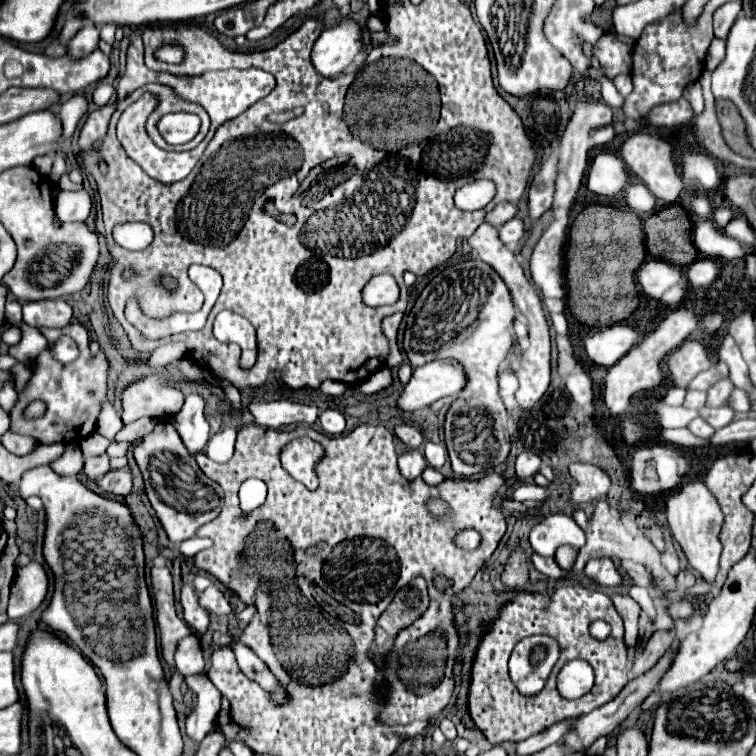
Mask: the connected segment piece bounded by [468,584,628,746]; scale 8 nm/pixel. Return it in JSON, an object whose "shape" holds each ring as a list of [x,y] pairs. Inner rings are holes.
{"shape":[[[566,584],[556,588],[552,596],[538,596],[538,594],[518,594],[510,604],[506,604],[500,612],[500,618],[490,624],[488,634],[484,634],[482,644],[478,648],[474,666],[472,666],[472,682],[470,682],[470,696],[468,706],[472,720],[484,732],[490,744],[502,742],[520,742],[528,736],[534,736],[552,724],[588,714],[602,704],[614,700],[618,692],[628,684],[628,666],[626,666],[626,646],[624,646],[624,624],[618,612],[614,610],[610,598],[602,592],[588,590],[580,584]],[[592,620],[606,620],[612,626],[612,634],[600,642],[590,636],[588,626]],[[532,634],[548,634],[560,642],[562,654],[558,664],[554,666],[546,688],[538,696],[520,696],[516,686],[508,676],[508,658],[512,648],[526,636]],[[580,658],[586,660],[596,674],[594,688],[582,696],[580,700],[564,700],[556,688],[556,676],[564,664],[570,660]]]}

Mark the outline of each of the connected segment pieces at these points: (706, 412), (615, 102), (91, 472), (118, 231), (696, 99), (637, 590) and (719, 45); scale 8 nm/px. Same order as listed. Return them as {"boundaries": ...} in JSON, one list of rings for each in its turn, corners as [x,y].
{"boundaries":[[[[722,406],[722,408],[702,408],[700,414],[702,414],[702,418],[704,418],[710,426],[722,428],[722,426],[726,426],[726,424],[730,424],[730,422],[734,420],[734,414],[736,414],[736,412],[734,412],[732,408]]],[[[602,76],[602,78],[600,78],[600,84],[602,84],[602,98],[604,98],[604,102],[606,102],[606,104],[610,104],[612,108],[620,108],[624,98],[616,92],[616,88],[614,88],[612,80],[610,80],[608,76]]],[[[102,454],[102,456],[94,456],[94,458],[86,458],[86,464],[84,464],[82,472],[90,480],[94,480],[98,476],[104,476],[108,470],[110,470],[110,456]]],[[[126,222],[126,224],[118,224],[112,232],[114,240],[128,248],[128,250],[142,250],[148,248],[154,240],[154,232],[150,228],[150,224],[146,222]]],[[[694,82],[694,84],[686,86],[684,96],[690,100],[690,104],[694,108],[694,114],[700,116],[704,112],[704,98],[702,98],[702,86],[700,86],[700,82]]],[[[630,586],[628,594],[642,606],[642,610],[654,610],[654,602],[650,600],[648,596],[648,590],[646,588],[640,588],[640,586]]],[[[714,38],[712,44],[710,44],[710,48],[708,48],[708,54],[706,54],[706,68],[708,68],[710,72],[724,60],[724,52],[726,52],[724,40]]]]}

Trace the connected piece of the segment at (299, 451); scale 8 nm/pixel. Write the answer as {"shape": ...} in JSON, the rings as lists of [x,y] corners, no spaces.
{"shape":[[[296,438],[282,450],[282,466],[309,490],[318,488],[318,478],[312,466],[318,462],[322,450],[310,438]]]}

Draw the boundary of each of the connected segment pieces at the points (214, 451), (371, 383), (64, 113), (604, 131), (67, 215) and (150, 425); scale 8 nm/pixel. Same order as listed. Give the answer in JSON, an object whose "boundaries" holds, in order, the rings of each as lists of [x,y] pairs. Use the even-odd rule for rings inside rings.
{"boundaries":[[[[226,428],[218,434],[214,434],[208,442],[206,456],[214,462],[228,462],[234,454],[234,440],[236,440],[236,430]]],[[[384,368],[384,370],[378,370],[374,374],[370,374],[366,380],[362,380],[360,384],[356,384],[356,388],[364,394],[378,394],[386,388],[390,388],[394,382],[394,376],[392,376],[392,370],[390,368]]],[[[80,92],[61,105],[59,114],[62,124],[64,124],[64,138],[74,134],[80,120],[87,113],[88,102],[90,102],[90,98],[86,98],[86,94]]],[[[606,126],[606,128],[598,128],[594,134],[592,134],[592,144],[594,146],[604,146],[608,142],[612,142],[616,136],[614,128],[612,126]]],[[[60,190],[56,198],[56,214],[64,222],[84,222],[90,216],[92,198],[88,190]]],[[[142,418],[142,420],[136,420],[128,426],[124,426],[118,434],[116,434],[116,440],[128,440],[128,442],[134,442],[134,440],[140,440],[140,436],[146,436],[150,430],[154,430],[156,426],[156,420],[150,420],[150,418]]]]}

